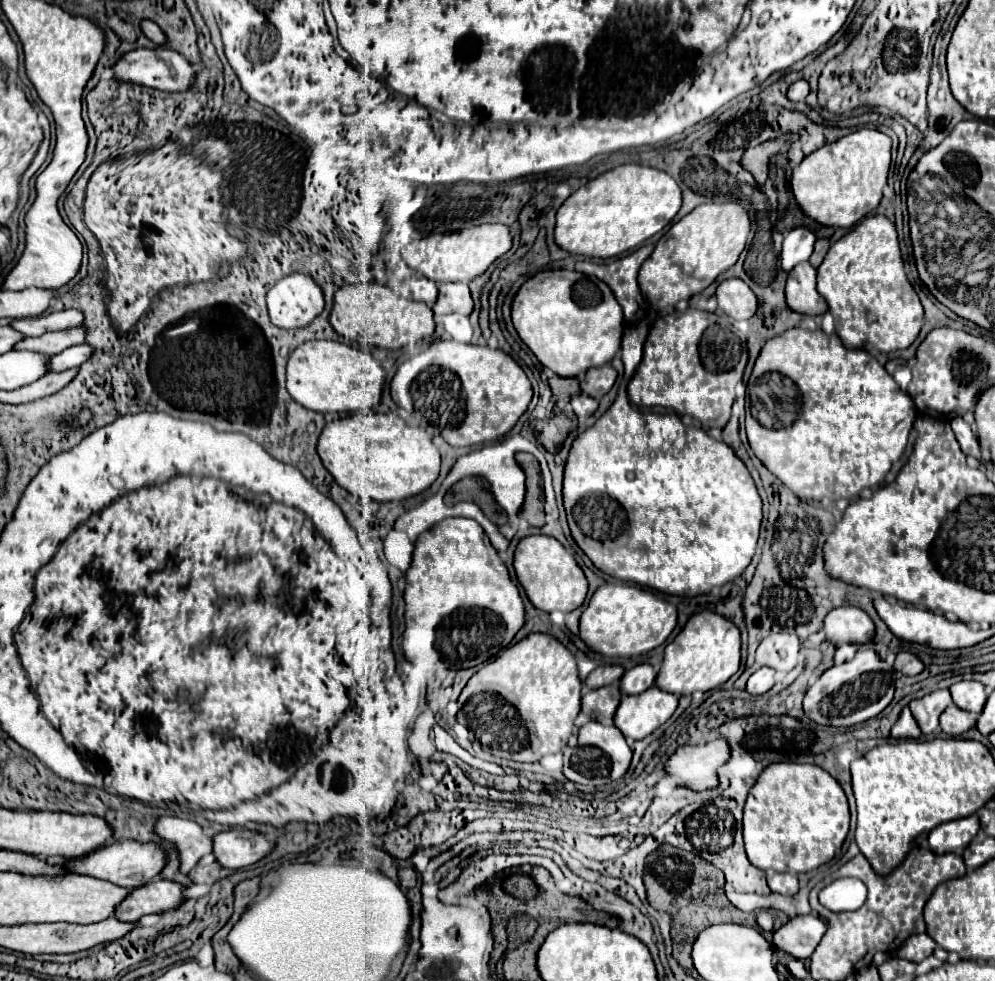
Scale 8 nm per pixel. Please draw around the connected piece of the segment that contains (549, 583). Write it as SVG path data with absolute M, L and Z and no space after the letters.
M535 534L521 538L515 548L513 566L527 598L535 608L543 612L553 612L553 610L571 612L579 608L587 596L587 578L583 570L577 566L575 558L563 548L563 544L557 542L553 536Z

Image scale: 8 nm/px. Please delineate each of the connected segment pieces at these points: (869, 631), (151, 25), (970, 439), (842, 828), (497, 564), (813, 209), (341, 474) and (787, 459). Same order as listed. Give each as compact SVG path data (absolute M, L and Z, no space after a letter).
M855 606L833 608L825 616L823 630L831 644L865 644L875 636L873 620Z
M141 20L141 30L143 30L143 34L145 34L149 40L153 40L155 44L165 44L165 34L161 32L161 28L159 28L155 22L151 22L151 20Z
M953 418L951 420L951 428L953 428L955 436L957 436L957 442L961 444L963 454L973 456L973 458L979 456L979 442L977 442L971 426L963 418Z
M769 764L755 786L749 792L745 814L743 814L743 838L747 858L759 870L775 870L775 872L809 872L809 868L819 868L827 864L837 850L841 850L843 840L849 832L849 806L847 796L839 782L815 764Z
M445 518L433 528L425 530L413 550L413 562L405 572L405 632L403 652L415 666L439 666L461 670L479 666L499 654L523 626L523 602L517 586L511 582L509 572L497 550L491 546L483 528L471 518Z
M857 130L831 144L821 146L803 158L803 162L791 172L789 188L799 204L799 208L813 220L825 226L853 226L865 216L869 216L881 202L883 186L887 184L887 174L891 166L891 138L879 130Z
M379 412L351 414L347 418L339 418L325 424L317 442L317 454L321 456L323 466L331 472L331 476L341 488L357 496L369 496L377 502L397 502L427 490L437 480L441 464L439 450L433 446L431 436L425 430L405 424L397 414Z
M791 328L785 330L783 334L767 340L767 344L761 348L759 358L753 366L751 378L747 382L747 438L749 438L749 446L753 450L753 454L765 464L765 468L775 474L789 490L793 490L797 496L805 496L811 500L839 500L839 498L853 498L857 496L863 488L875 486L877 482L881 482L885 478L885 474L889 472L889 468L893 466L893 462L899 460L899 456L903 454L907 440L909 440L909 432L913 428L913 420L915 420L915 406L913 400L909 398L907 392L903 392L895 380L885 372L885 368L865 350L853 350L853 348L845 348L839 340L837 334L825 334L823 330L803 330L803 328Z

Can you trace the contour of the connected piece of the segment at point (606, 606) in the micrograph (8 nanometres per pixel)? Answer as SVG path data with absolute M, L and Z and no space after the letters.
M603 584L597 588L579 620L579 638L603 656L637 656L661 646L677 624L677 610L653 592L633 584Z

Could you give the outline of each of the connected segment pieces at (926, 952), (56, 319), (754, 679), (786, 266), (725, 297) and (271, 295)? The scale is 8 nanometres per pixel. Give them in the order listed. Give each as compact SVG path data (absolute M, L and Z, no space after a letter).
M917 934L917 936L911 936L899 950L899 956L901 958L907 958L911 962L921 962L925 960L927 956L931 956L935 950L935 942L927 936L927 934Z
M63 310L63 312L51 312L37 318L21 318L13 320L9 326L17 330L23 336L41 336L45 332L53 330L67 330L81 324L81 312L77 310Z
M759 668L757 672L753 672L747 680L747 692L753 696L765 694L767 690L771 690L775 684L775 672L771 668Z
M799 226L799 228L785 232L783 248L781 248L781 254L779 254L781 268L785 272L789 272L793 266L807 262L811 252L813 252L813 244L815 244L815 236L805 226Z
M739 278L723 280L717 286L715 296L717 296L719 308L735 320L747 320L757 310L757 298L753 290Z
M301 274L281 278L267 292L269 318L277 328L303 328L323 310L323 292L315 280Z

